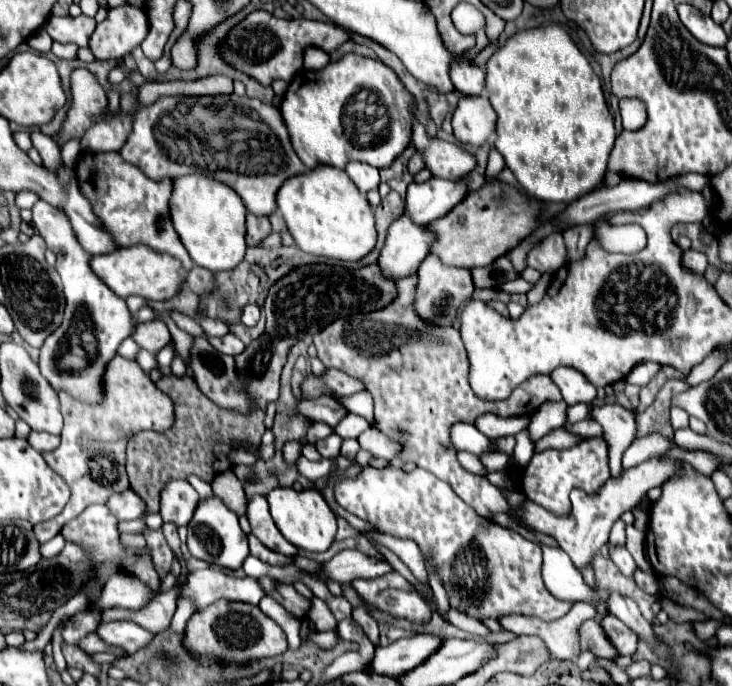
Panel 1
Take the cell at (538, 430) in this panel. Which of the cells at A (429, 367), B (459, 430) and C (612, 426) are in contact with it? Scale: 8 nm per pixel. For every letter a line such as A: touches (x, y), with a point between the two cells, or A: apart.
A: touches (544, 403)
B: apart
C: apart

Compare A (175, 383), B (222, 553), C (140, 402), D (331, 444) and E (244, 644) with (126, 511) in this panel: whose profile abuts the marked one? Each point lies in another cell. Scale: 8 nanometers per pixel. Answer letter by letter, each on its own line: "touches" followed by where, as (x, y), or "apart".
A: touches (141, 499)
B: apart
C: touches (116, 493)
D: apart
E: apart

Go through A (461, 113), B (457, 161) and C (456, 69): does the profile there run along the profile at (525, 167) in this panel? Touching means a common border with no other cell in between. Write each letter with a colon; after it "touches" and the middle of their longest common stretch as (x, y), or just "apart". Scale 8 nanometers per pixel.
A: touches (494, 110)
B: apart
C: touches (484, 81)

